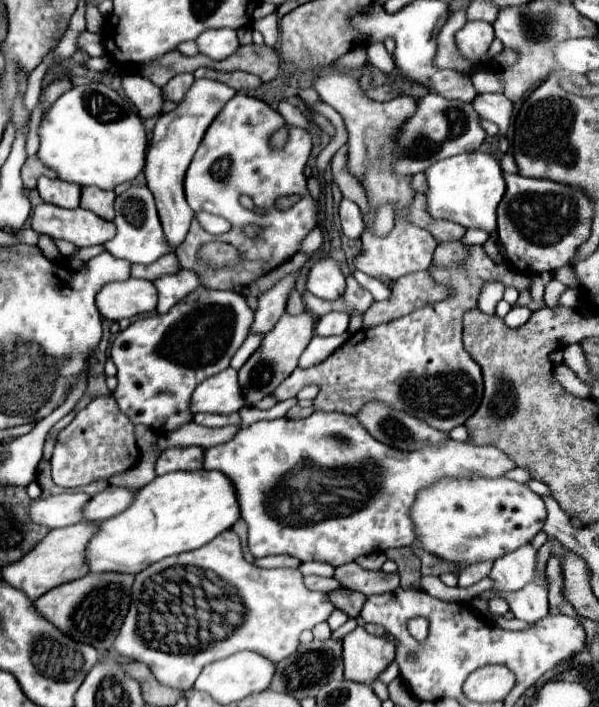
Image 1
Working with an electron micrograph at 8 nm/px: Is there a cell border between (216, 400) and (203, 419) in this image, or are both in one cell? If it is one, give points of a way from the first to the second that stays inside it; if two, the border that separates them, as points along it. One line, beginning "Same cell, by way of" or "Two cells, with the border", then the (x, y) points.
Two cells, with the border (194, 415), (198, 415), (198, 413), (220, 415), (232, 414), (235, 412), (239, 413)

